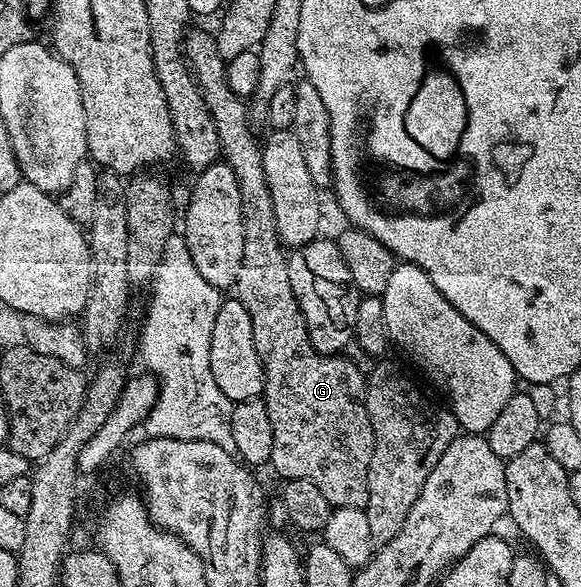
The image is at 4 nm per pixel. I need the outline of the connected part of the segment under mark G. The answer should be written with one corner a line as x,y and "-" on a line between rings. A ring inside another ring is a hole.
190,31
185,37
185,62
189,66
190,72
197,80
197,85
201,87
203,102
207,102
207,110
211,110
211,118
215,118
215,130
219,130
219,142
221,143
221,154
224,163
231,165
235,170
235,176
239,182
239,198
243,201
243,266
239,266
239,278
235,285
235,299
243,302
247,306
247,314
251,314
251,334
255,334
255,350
261,359
261,365
265,371
265,390
263,399
267,406
267,414
271,414
271,430
273,431
273,449
271,450
271,468
281,475
282,481
286,480
310,480
319,486
319,491
323,493
323,498
332,504
334,508
364,508
369,491
367,490
367,470
371,466
371,454
373,453
373,431
371,430
371,418
367,414
365,405
365,386
367,383
366,373
360,372
356,368
358,365
352,359
348,360
348,355
338,354
335,356
323,356
311,346
311,338
307,334
307,326
303,314
299,310
299,302
295,298
295,290
291,290
291,274
287,274
286,249
281,243
277,227
275,226
275,206
271,206
271,190
267,190
267,174
263,174
263,158
261,157
261,144
253,137
253,132
249,129
251,112
247,107
246,101
235,94
235,90
229,88
225,65
227,61
222,56
217,55
217,37
212,31
196,32

